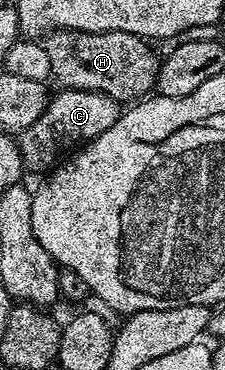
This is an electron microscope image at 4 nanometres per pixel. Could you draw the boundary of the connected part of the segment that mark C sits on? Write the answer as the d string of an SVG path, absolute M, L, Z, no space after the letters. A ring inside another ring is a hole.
M83 89L58 91L55 97L53 94L47 100L44 115L40 115L40 119L36 119L32 127L17 134L16 144L22 156L23 166L34 173L45 174L53 170L63 155L69 154L75 147L87 141L94 141L100 135L104 135L104 131L108 131L108 127L112 127L112 123L116 123L119 116L119 102L112 100L108 95Z

